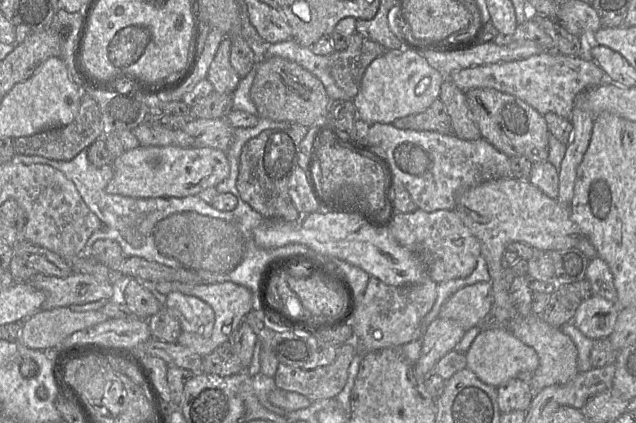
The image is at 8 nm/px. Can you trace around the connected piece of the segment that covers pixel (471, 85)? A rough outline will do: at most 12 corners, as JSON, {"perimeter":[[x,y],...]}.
{"perimeter":[[546,50],[454,72],[571,121],[578,94],[607,82],[595,61]]}

